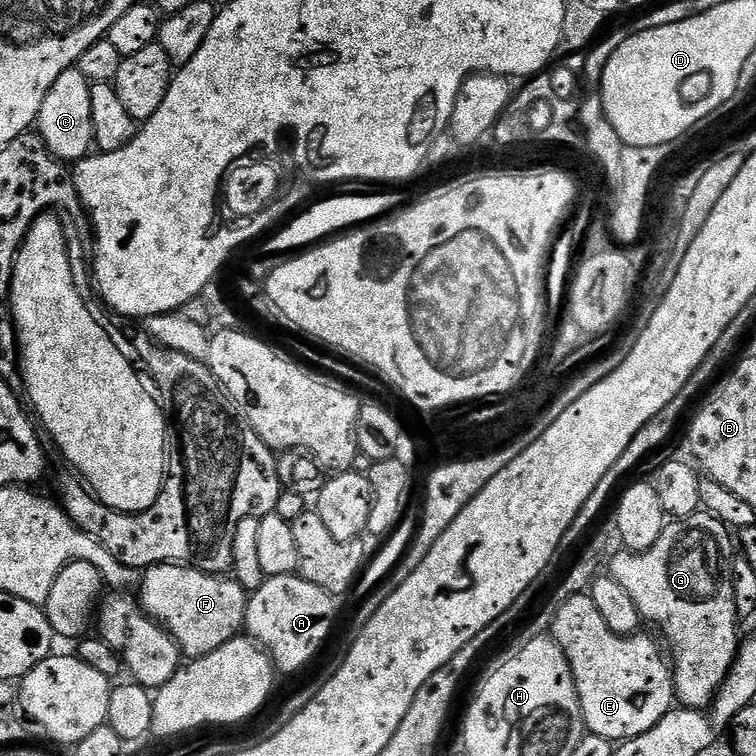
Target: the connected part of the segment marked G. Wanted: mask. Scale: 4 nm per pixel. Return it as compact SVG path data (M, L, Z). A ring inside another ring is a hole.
M701 510L681 520L665 523L662 534L654 546L645 552L620 550L612 560L610 575L634 598L641 621L653 624L661 637L668 636L672 681L676 687L676 700L683 707L707 709L716 698L716 691L728 677L736 651L742 643L736 614L736 591L732 577L734 536L728 525L716 516Z

